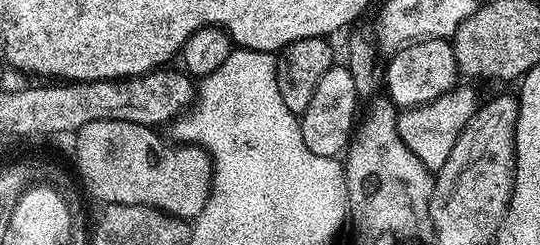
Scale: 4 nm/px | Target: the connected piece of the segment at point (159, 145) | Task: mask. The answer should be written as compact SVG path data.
M91 121L91 125L83 125L76 131L75 139L76 174L84 190L89 190L98 199L98 204L143 205L186 221L196 220L197 214L207 205L213 189L213 160L202 147L182 142L181 147L173 148L154 128L135 125L131 121Z

